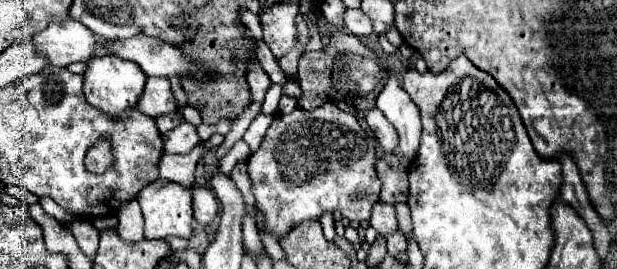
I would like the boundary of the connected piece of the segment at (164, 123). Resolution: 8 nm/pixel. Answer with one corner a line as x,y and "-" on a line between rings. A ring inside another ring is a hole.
171,112
171,114
163,114
163,116
159,116
159,118
155,120
159,132
161,132
161,134
167,134
167,132
171,130
171,120
175,120
175,118
177,118
179,122
183,120
183,116
181,116
179,112

